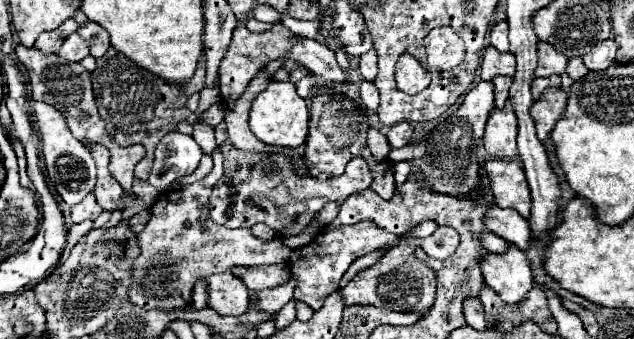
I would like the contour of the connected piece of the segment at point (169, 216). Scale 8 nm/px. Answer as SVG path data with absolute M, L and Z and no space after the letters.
M214 149L214 169L198 183L186 185L178 191L162 193L150 209L150 219L144 231L138 235L140 257L132 265L130 301L144 309L182 309L190 305L192 287L200 277L208 277L216 265L216 271L228 271L234 265L274 265L288 263L292 249L280 239L260 241L250 229L228 229L216 225L208 213L208 197L222 177L222 153Z

